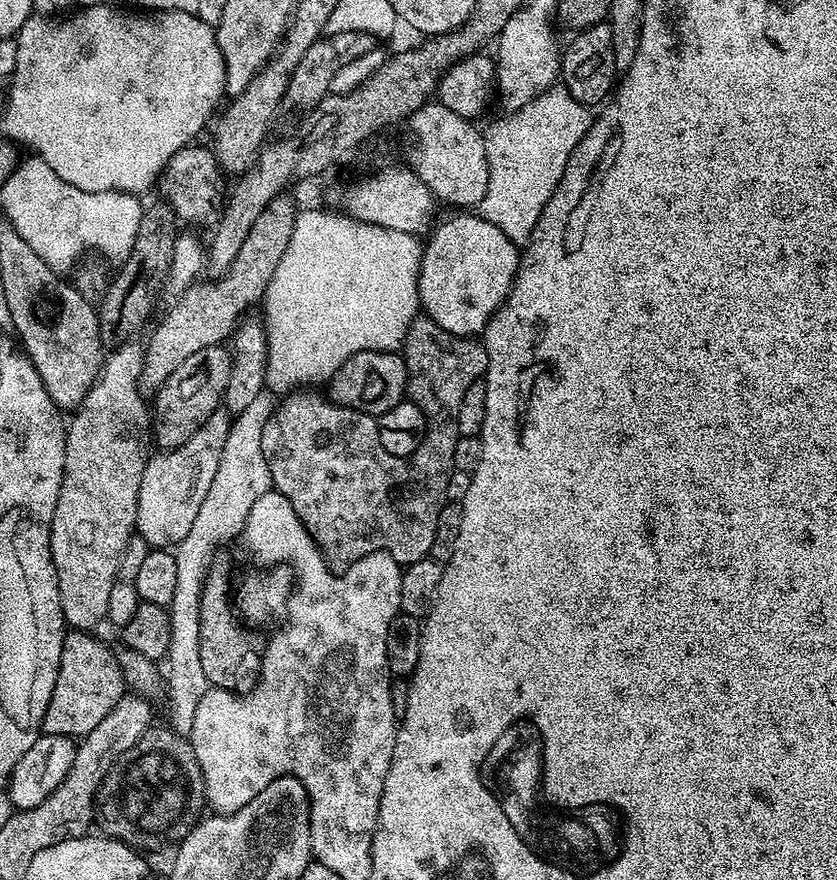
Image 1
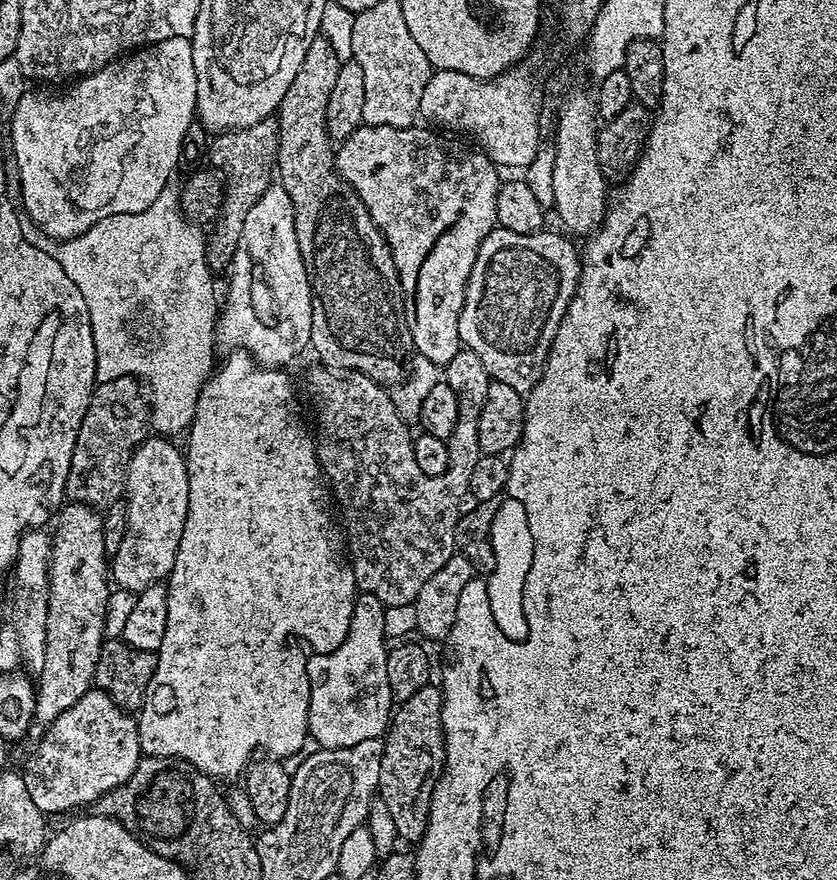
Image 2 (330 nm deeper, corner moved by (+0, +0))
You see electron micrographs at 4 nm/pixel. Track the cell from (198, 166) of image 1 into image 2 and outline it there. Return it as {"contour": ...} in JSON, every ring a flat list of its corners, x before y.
{"contour":[[362,126,335,149,334,163,336,173,356,192,388,243,406,301,411,347,437,366,445,366,462,349,458,318,462,314,470,270,474,270,474,258,478,258,484,239,497,227,496,207,502,176,497,165,483,152,455,148,439,140,435,131,420,127]]}

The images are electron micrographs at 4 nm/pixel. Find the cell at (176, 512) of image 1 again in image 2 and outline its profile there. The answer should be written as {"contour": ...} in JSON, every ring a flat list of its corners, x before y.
{"contour":[[273,183,254,202,246,222,242,226,242,238,232,255,228,276,228,297,223,297,222,307,216,317,215,339,232,350,243,350,265,368,288,366,303,348,312,342,312,291,302,262,302,250,298,250,298,234,294,230,294,206,290,194,279,184]]}

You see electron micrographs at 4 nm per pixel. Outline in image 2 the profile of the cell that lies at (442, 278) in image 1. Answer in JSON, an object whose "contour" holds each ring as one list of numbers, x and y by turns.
{"contour":[[499,226,493,228,478,250,478,258,474,258,474,270,470,270,462,314,458,318,461,345,482,360,492,380,506,382,506,386,514,386,514,390,521,394,529,392,538,382,550,354,554,334,558,334,558,326,572,301,580,277,577,245,575,248,571,244,573,241,559,231,548,231,532,232,527,236]]}

